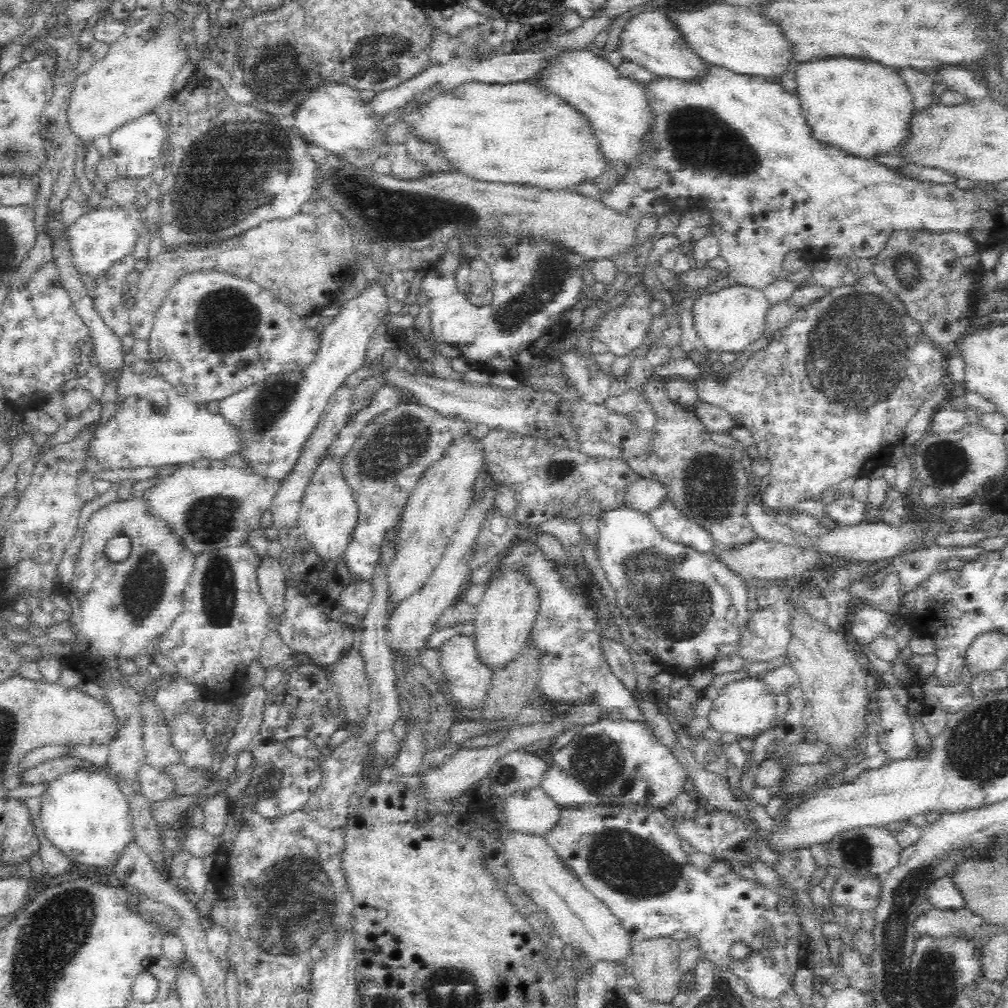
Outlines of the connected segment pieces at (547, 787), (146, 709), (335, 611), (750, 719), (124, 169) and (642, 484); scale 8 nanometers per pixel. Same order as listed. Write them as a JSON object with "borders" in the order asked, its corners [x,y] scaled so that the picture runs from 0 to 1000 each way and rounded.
{"borders":[[[[548,755],[545,760],[546,764],[540,768],[537,781],[552,798],[565,802],[599,798],[596,789],[587,788],[554,758]]],[[[160,667],[159,672],[149,673],[141,688],[144,692],[139,695],[144,756],[156,762],[163,762],[178,755],[178,745],[171,740],[170,728],[161,717],[158,699],[153,695],[155,687],[166,682],[172,675],[169,667]]],[[[297,524],[279,526],[276,538],[281,543],[277,554],[280,567],[283,571],[283,579],[286,582],[296,583],[306,597],[313,600],[329,616],[336,616],[340,601],[336,595],[337,585],[350,576],[350,571],[344,563],[341,554],[333,557],[325,557],[315,553],[310,540],[304,536],[301,527]]],[[[740,672],[726,676],[713,686],[713,689],[705,698],[705,705],[701,710],[703,720],[712,726],[726,726],[733,730],[748,730],[758,727],[764,722],[764,717],[770,711],[769,689],[754,672]]],[[[147,112],[135,119],[130,119],[115,127],[108,135],[110,143],[110,159],[116,165],[118,173],[123,175],[148,175],[151,174],[159,148],[165,137],[165,131],[159,123],[155,112]]],[[[636,474],[621,488],[620,503],[645,510],[662,496],[662,487],[653,478]]]]}

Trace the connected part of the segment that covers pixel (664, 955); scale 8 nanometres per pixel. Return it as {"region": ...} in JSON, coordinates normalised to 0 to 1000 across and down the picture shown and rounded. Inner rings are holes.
{"region":[[[665,929],[629,934],[627,943],[627,968],[634,980],[634,986],[643,995],[667,995],[673,985],[676,966],[673,962],[675,941],[674,935]]]}

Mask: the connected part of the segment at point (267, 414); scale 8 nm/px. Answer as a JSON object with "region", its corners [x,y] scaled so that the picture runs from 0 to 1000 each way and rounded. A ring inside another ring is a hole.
{"region":[[[375,272],[377,280],[381,282],[364,279],[363,286],[355,294],[338,303],[335,312],[318,329],[313,355],[306,365],[300,369],[267,373],[260,380],[251,381],[217,399],[217,411],[242,429],[243,439],[239,441],[243,446],[238,452],[243,454],[246,463],[251,464],[252,468],[270,473],[276,478],[286,472],[288,464],[292,464],[298,452],[300,438],[308,433],[327,393],[364,357],[367,333],[386,312],[381,288],[385,272]]]}

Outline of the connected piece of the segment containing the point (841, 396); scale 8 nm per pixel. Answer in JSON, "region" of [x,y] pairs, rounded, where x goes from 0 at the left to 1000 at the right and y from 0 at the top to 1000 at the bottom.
{"region":[[[863,271],[845,284],[836,282],[813,298],[808,299],[807,302],[796,305],[791,315],[780,325],[774,326],[759,346],[747,350],[734,367],[728,367],[723,372],[719,382],[708,378],[710,373],[701,368],[695,369],[688,378],[693,398],[718,405],[720,409],[726,411],[726,415],[730,417],[730,423],[740,423],[744,427],[746,439],[753,448],[751,454],[765,461],[762,471],[756,474],[753,488],[758,504],[769,509],[789,506],[793,498],[813,496],[813,492],[821,483],[827,483],[836,477],[843,479],[851,473],[861,472],[874,462],[881,462],[887,444],[896,438],[897,427],[902,417],[911,409],[917,397],[929,387],[929,383],[938,378],[938,355],[938,353],[933,351],[923,336],[917,332],[913,321],[901,313],[897,301],[889,297],[879,284],[872,282],[872,279]]]}

